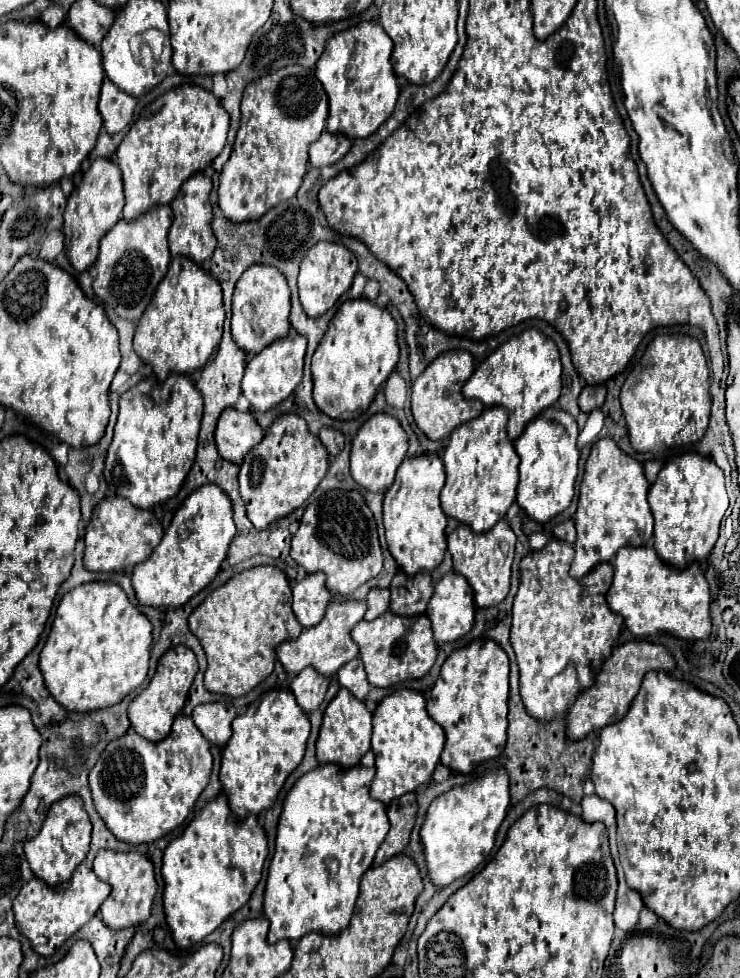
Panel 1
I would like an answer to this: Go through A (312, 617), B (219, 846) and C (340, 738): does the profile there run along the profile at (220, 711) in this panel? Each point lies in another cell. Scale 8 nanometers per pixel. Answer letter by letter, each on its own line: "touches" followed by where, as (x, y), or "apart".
A: apart
B: apart
C: apart

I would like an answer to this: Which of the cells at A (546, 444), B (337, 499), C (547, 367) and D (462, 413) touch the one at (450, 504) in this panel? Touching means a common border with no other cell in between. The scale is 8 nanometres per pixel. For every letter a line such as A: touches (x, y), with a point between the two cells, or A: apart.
A: touches (518, 470)
B: apart
C: touches (507, 418)
D: touches (463, 423)

